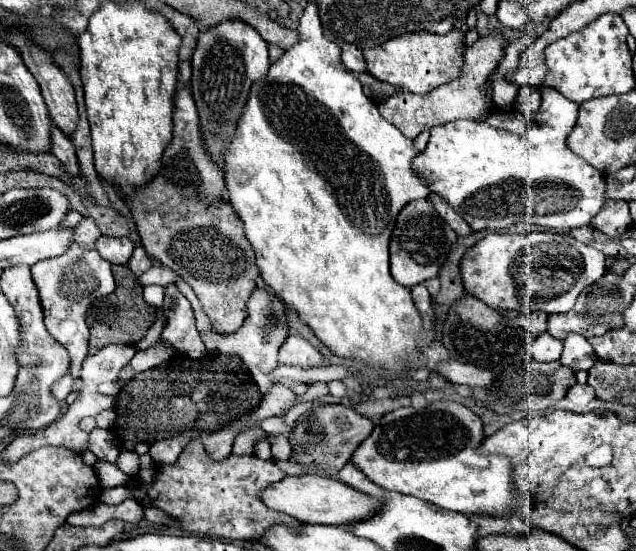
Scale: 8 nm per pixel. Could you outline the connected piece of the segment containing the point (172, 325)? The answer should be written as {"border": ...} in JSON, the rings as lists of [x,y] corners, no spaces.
{"border":[[[176,285],[166,287],[164,311],[168,313],[170,321],[162,331],[160,343],[192,359],[200,359],[200,355],[204,355],[204,343],[196,329],[190,301],[178,291]]]}

